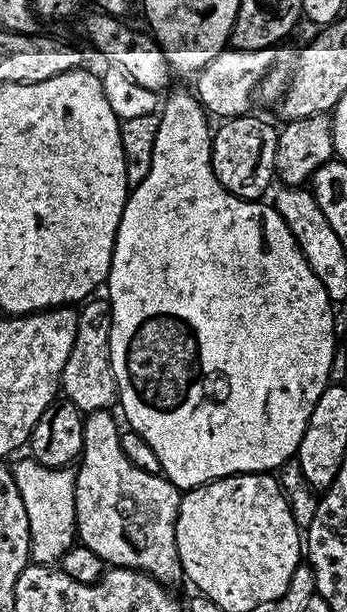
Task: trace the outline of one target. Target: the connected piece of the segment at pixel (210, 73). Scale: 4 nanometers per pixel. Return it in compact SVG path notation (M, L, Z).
M275 46L260 49L250 49L240 51L235 49L225 49L214 57L214 61L206 64L201 71L194 76L194 94L200 100L205 112L217 120L223 121L232 119L235 115L247 115L252 103L252 95L259 92L260 84L263 83L269 71L277 66Z

